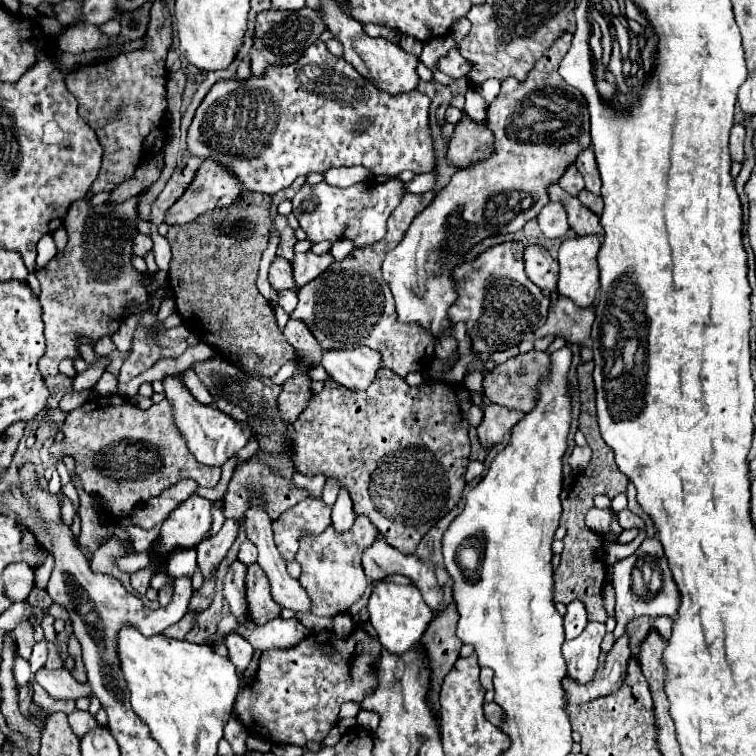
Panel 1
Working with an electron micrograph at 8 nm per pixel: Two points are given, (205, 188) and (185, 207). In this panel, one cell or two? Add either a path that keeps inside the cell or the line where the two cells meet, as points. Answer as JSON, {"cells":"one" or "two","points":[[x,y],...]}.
{"cells":"one","points":[[197,201]]}

